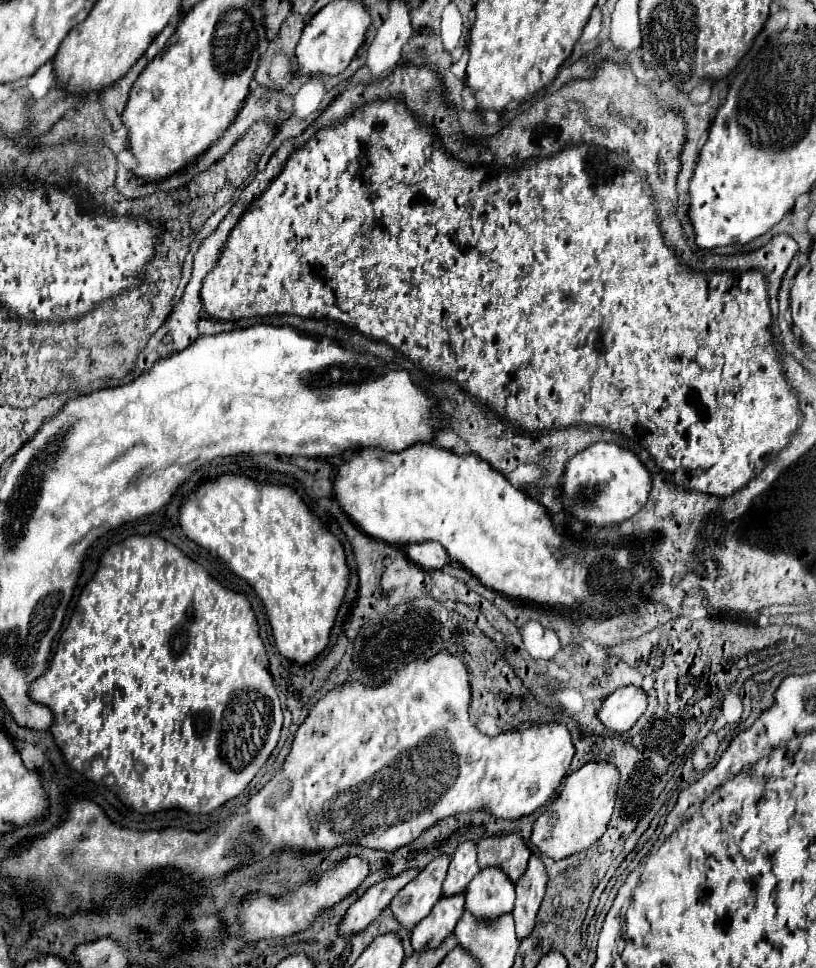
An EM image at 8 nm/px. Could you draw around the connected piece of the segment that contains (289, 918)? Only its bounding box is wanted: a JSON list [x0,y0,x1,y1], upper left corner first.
[240,856,368,942]

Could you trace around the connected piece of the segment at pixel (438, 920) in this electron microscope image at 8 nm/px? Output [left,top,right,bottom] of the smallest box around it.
[412,894,464,952]

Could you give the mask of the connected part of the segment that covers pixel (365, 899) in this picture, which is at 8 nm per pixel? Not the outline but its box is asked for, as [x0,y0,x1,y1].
[338,870,418,936]

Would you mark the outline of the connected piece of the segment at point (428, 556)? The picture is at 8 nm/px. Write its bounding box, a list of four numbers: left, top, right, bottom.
[406,542,448,570]

